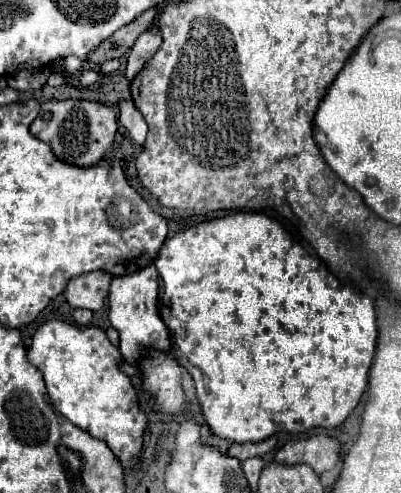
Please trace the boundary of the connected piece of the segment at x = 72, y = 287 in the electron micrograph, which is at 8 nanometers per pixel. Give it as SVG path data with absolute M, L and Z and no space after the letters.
M89 272L81 274L69 280L65 288L65 298L75 308L87 308L87 310L99 310L103 306L105 296L109 294L109 284L113 276L107 272Z

